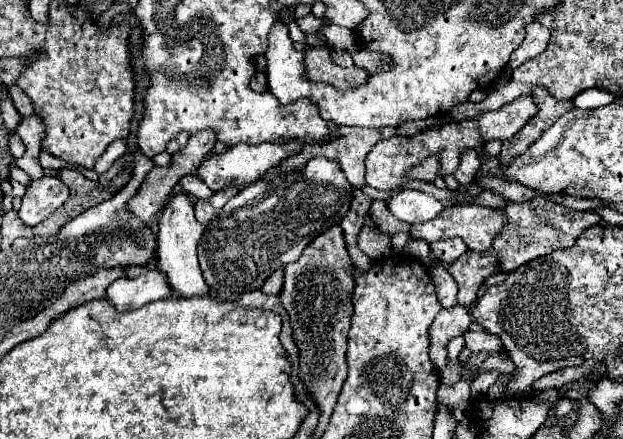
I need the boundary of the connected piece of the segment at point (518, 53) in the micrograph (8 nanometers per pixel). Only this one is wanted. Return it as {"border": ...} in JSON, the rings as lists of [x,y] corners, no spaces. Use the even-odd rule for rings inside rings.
{"border":[[[539,21],[531,23],[531,25],[527,27],[527,37],[525,37],[525,41],[513,51],[513,55],[511,55],[509,63],[507,63],[507,69],[513,71],[515,67],[519,67],[519,65],[523,65],[525,61],[533,59],[535,55],[539,55],[539,53],[547,47],[549,37],[551,37],[551,33],[547,31],[545,25],[541,25]]]}

